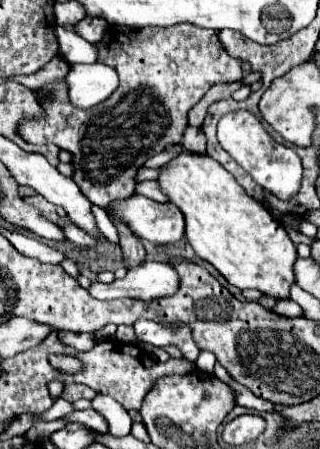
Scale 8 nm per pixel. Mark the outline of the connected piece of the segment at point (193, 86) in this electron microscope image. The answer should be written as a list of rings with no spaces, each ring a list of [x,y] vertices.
[[[181,24],[163,30],[111,26],[109,32],[113,34],[105,34],[95,46],[97,60],[117,72],[117,90],[101,104],[81,110],[69,102],[65,80],[45,84],[35,90],[45,116],[17,124],[17,132],[25,142],[53,142],[71,152],[75,184],[87,200],[105,212],[115,200],[135,194],[135,176],[147,158],[181,142],[187,112],[213,84],[239,82],[243,76],[241,62],[223,50],[215,30]]]

